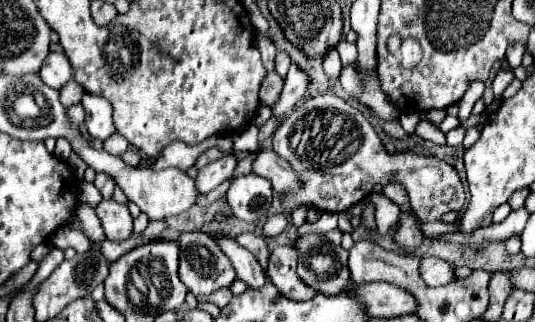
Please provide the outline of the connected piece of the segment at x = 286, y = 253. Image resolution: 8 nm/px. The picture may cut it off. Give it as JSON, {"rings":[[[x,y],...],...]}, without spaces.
{"rings":[[[275,247],[269,259],[267,275],[271,283],[279,289],[279,293],[285,293],[285,297],[293,301],[307,301],[315,295],[311,287],[307,287],[295,273],[297,265],[297,251],[293,247]]]}

